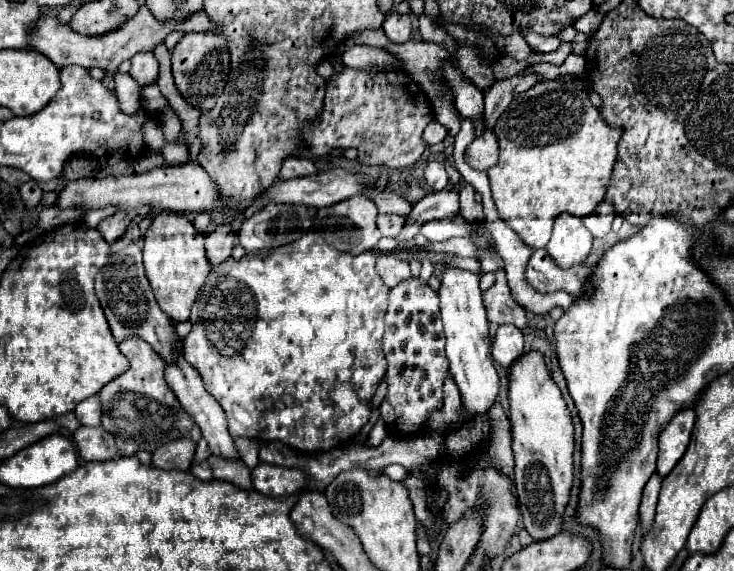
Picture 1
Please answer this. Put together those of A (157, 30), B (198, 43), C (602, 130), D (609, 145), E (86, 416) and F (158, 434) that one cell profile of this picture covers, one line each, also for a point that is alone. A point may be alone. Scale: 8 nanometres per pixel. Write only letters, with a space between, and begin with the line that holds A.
A
B
C D
E
F

